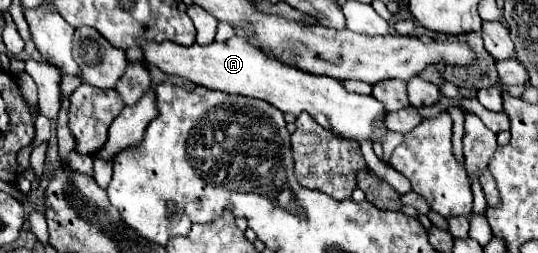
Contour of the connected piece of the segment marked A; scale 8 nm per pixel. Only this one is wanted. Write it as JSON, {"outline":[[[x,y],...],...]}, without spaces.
{"outline":[[[233,35],[225,43],[217,43],[217,41],[213,41],[211,45],[193,43],[191,47],[169,41],[153,43],[145,39],[139,39],[137,43],[143,49],[143,63],[147,67],[155,65],[165,75],[177,75],[207,89],[263,99],[283,113],[299,115],[301,111],[307,111],[321,127],[331,129],[347,139],[363,141],[371,137],[383,141],[385,135],[383,131],[373,133],[373,121],[379,119],[385,111],[377,99],[373,99],[371,95],[349,93],[337,79],[307,75],[295,67],[279,63],[275,57],[269,57],[261,49],[253,47],[245,37]]]}

